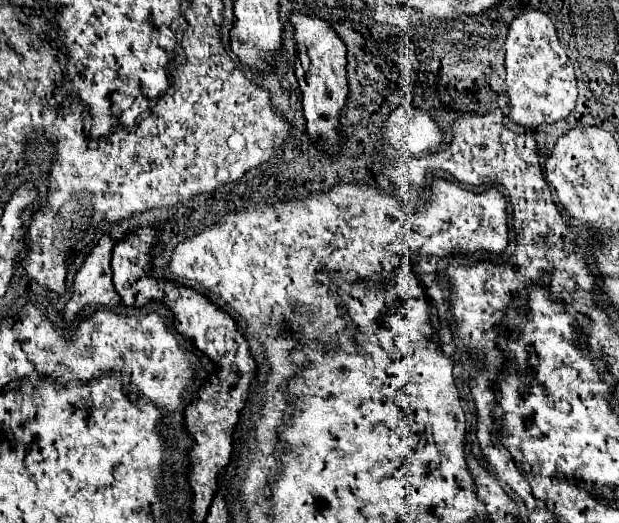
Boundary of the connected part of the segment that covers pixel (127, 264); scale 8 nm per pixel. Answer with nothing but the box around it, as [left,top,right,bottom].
[111,228,157,308]

